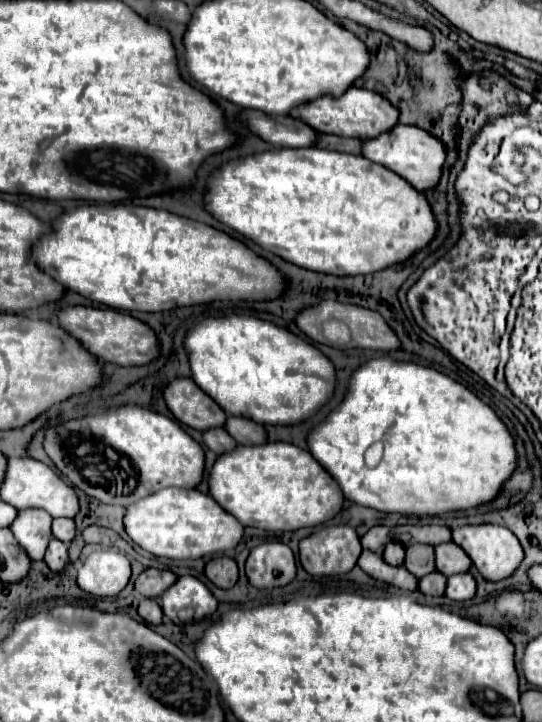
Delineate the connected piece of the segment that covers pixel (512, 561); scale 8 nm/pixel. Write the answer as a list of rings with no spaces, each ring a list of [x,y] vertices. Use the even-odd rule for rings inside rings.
[[[498,524],[456,526],[456,528],[452,528],[452,540],[472,558],[472,562],[480,570],[480,574],[492,582],[508,578],[518,568],[518,564],[522,562],[522,556],[524,556],[518,538],[508,528],[498,526]]]

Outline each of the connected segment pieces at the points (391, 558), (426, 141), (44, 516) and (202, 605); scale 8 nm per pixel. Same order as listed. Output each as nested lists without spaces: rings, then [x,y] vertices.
[[[388,542],[384,546],[384,560],[392,566],[400,566],[404,562],[404,546],[400,542]]]
[[[396,124],[392,130],[376,136],[376,138],[362,140],[362,156],[370,162],[382,164],[384,168],[396,172],[408,184],[412,184],[412,188],[416,188],[416,190],[426,190],[426,188],[432,188],[438,184],[440,170],[442,170],[442,164],[446,158],[444,146],[440,140],[436,140],[434,136],[430,136],[428,132],[424,132],[416,126],[404,126],[404,124]]]
[[[38,508],[18,510],[18,516],[10,524],[10,530],[16,542],[26,550],[32,560],[42,560],[44,550],[48,546],[48,538],[52,538],[50,530],[52,516]]]
[[[180,576],[170,588],[164,590],[160,596],[160,606],[164,614],[176,622],[178,610],[192,608],[196,620],[216,612],[218,600],[212,596],[212,592],[194,576]]]

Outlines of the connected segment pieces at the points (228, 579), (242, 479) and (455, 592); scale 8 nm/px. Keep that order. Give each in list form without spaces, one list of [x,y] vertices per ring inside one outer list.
[[[228,556],[210,560],[206,564],[206,570],[204,572],[206,572],[208,580],[212,580],[220,588],[230,588],[238,580],[238,566],[236,566],[234,558],[228,558]]]
[[[266,442],[260,446],[238,444],[232,452],[220,454],[208,476],[208,492],[240,524],[262,528],[268,532],[288,532],[322,524],[330,520],[336,512],[340,512],[344,502],[336,480],[326,470],[322,470],[322,466],[312,458],[312,454],[286,442]]]
[[[468,572],[454,574],[448,578],[446,584],[446,596],[450,600],[470,600],[476,592],[476,582]]]

